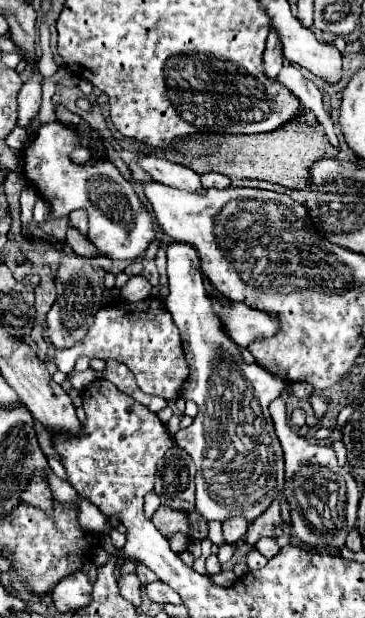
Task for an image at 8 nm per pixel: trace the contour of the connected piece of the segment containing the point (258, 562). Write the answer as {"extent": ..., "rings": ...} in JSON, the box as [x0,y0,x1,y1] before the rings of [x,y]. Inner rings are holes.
{"extent":[247,552,267,570],"rings":[[[249,552],[247,554],[247,566],[249,566],[249,570],[259,570],[259,568],[263,568],[267,564],[267,558],[261,554],[261,552]]]}

